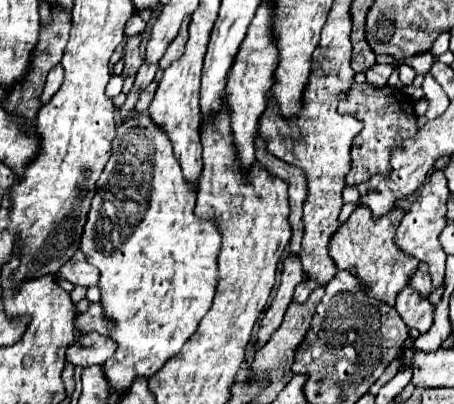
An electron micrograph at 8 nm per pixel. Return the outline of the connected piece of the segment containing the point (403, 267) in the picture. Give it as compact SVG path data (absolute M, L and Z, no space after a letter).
M359 205L355 209L355 213L337 229L337 233L331 237L329 241L329 255L335 261L339 271L351 271L353 275L357 275L357 279L361 279L361 283L365 285L367 295L371 295L373 299L379 299L387 305L395 303L397 293L409 285L411 275L415 275L417 265L415 257L407 257L399 251L399 247L395 245L395 229L399 225L399 221L403 219L405 211L395 207L391 209L391 213L373 219L371 211L363 205Z

